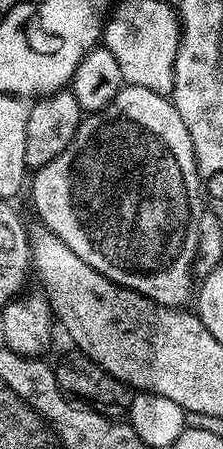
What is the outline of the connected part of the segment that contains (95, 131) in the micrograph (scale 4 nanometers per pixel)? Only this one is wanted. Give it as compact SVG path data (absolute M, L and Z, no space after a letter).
M122 85L111 104L82 117L71 144L51 164L35 171L31 190L32 186L38 219L95 272L159 306L181 308L194 297L193 261L203 213L203 183L187 124L166 95Z

